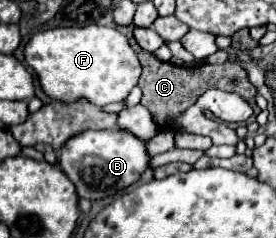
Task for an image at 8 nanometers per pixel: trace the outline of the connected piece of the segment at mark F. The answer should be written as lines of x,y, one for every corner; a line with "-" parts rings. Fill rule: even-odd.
97,23
85,27
55,27
35,33
25,45
25,59
39,75
43,91
53,99
67,103
81,97
101,107
123,101
141,75
141,63
127,37
115,27

